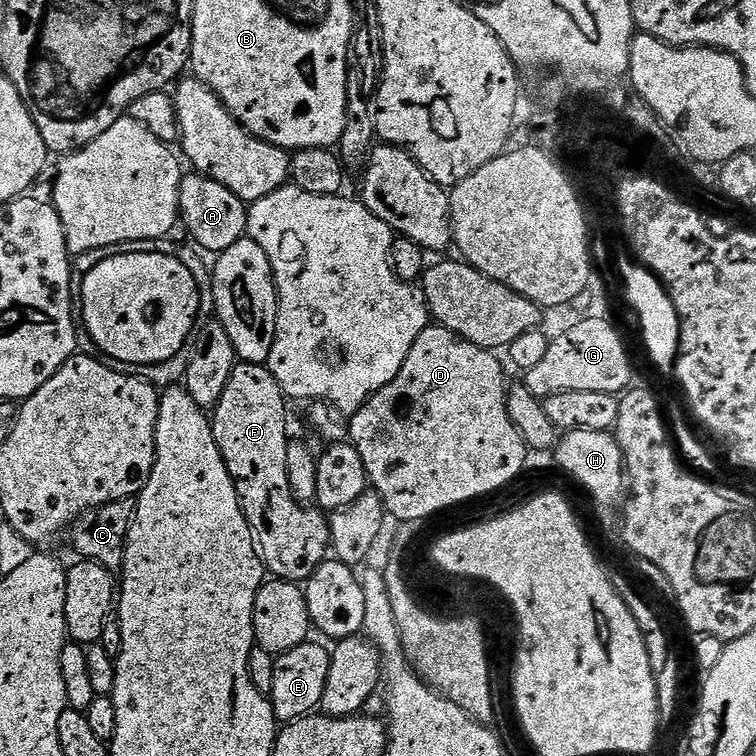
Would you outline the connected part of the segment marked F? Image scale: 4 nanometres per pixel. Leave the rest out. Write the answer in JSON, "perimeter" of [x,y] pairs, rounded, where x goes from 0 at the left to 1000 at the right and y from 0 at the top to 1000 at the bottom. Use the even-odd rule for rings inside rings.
{"perimeter":[[[317,479],[304,495],[304,505],[299,505],[299,516],[286,533],[278,554],[283,585],[288,585],[288,595],[304,622],[304,632],[312,644],[323,683],[339,712],[351,753],[361,763],[372,767],[406,770],[418,750],[435,739],[439,701],[435,684],[427,676],[396,667],[386,656],[378,627],[378,601],[384,578],[381,578],[381,545],[376,541],[376,534],[378,536],[376,517],[368,511],[362,495],[357,495],[351,483]]]}

